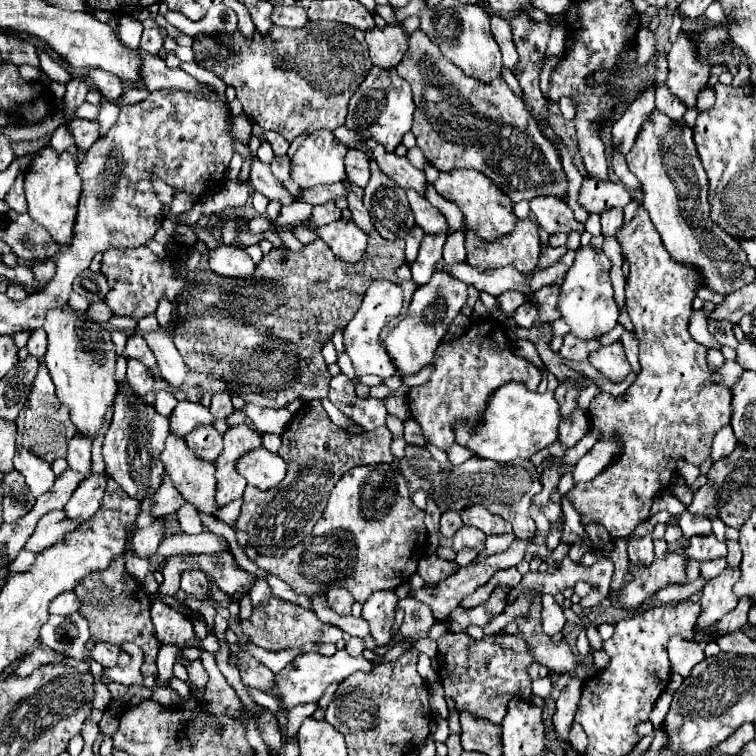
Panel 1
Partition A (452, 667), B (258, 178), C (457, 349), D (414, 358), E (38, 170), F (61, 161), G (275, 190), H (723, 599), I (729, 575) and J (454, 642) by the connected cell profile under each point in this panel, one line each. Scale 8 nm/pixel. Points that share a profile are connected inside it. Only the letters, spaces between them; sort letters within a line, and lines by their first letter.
A J
B G
C
D
E F
H I

